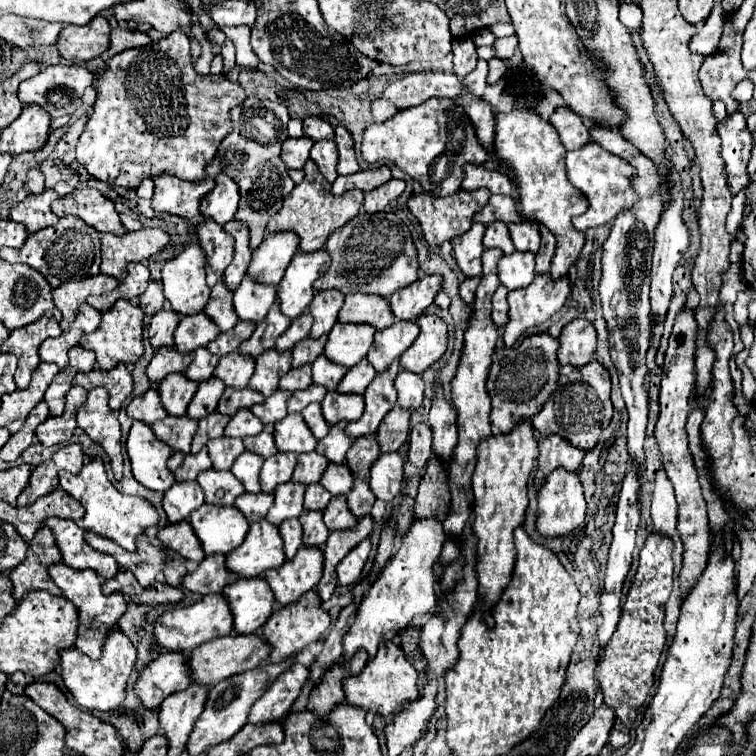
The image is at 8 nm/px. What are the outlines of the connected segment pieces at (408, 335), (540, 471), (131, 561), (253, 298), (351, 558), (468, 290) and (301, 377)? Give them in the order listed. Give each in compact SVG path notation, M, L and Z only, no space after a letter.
M397 320L387 330L377 330L367 360L373 364L377 372L383 372L415 342L417 334L419 334L419 326L415 320Z
M551 434L547 438L539 440L539 458L537 458L537 470L535 470L535 486L539 488L547 474L551 474L555 468L563 466L565 470L577 472L581 466L585 452L571 446L565 438L559 438L559 434Z
M87 532L85 536L87 536L87 542L95 550L111 554L121 568L131 570L141 586L151 586L155 582L157 574L161 574L165 570L165 566L169 564L169 556L161 548L155 548L143 540L139 540L139 544L137 544L137 552L131 554L131 552L123 550L115 540L97 536L93 532Z
M245 274L243 282L235 290L235 312L241 320L261 322L277 298L275 286L263 286Z
M365 538L363 542L359 542L337 566L337 580L341 586L351 586L355 582L359 582L361 578L361 570L365 566L365 560L371 552L371 540Z
M465 278L465 280L461 282L461 286L459 286L459 292L461 292L461 298L463 298L465 302L469 302L469 304L473 302L477 284L479 284L479 278Z
M311 364L307 366L299 366L299 368L291 368L279 382L281 390L303 390L311 384Z

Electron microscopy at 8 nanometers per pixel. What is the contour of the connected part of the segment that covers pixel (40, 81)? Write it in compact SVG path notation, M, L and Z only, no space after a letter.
M47 66L37 76L27 78L19 84L19 100L23 104L39 104L43 106L51 118L59 118L63 114L73 114L81 108L83 92L93 84L93 72L85 66Z

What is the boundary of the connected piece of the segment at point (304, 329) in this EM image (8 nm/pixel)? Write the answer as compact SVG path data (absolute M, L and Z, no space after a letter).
M303 312L299 318L295 318L291 322L291 326L277 338L277 350L291 350L299 340L303 340L305 336L309 336L309 330L311 330L311 324L313 324L313 318L311 318L311 312Z

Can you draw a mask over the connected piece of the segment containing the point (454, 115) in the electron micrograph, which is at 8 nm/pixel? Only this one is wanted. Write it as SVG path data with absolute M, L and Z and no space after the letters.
M429 98L419 106L399 110L393 118L381 124L369 124L363 132L361 154L369 164L377 160L395 162L395 166L417 180L423 190L433 196L449 196L459 190L463 162L483 164L489 156L475 134L471 118L467 118L463 106L453 98Z

